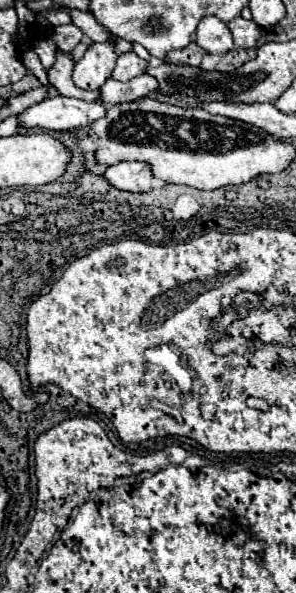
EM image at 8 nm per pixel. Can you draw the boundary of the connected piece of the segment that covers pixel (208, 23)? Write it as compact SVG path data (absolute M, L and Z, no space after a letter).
M204 16L198 24L198 32L196 32L196 42L202 50L210 52L210 54L224 54L234 50L234 42L232 42L232 32L228 30L228 26L216 18L216 16Z

